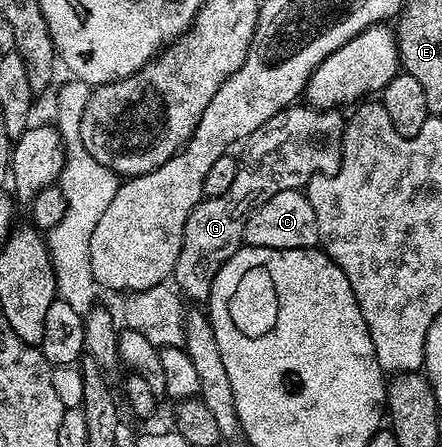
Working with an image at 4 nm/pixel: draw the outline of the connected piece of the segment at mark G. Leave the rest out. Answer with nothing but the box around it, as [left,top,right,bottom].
[172,104,344,304]

